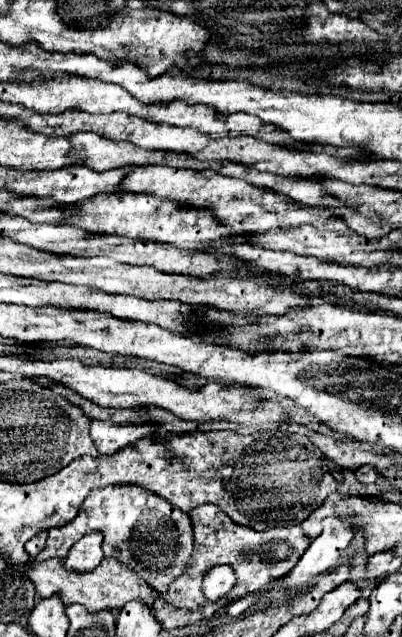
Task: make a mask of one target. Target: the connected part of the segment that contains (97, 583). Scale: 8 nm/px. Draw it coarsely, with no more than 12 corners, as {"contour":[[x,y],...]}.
{"contour":[[116,558],[94,572],[68,572],[64,560],[22,570],[40,598],[120,612],[130,600],[152,608],[160,594]]}

